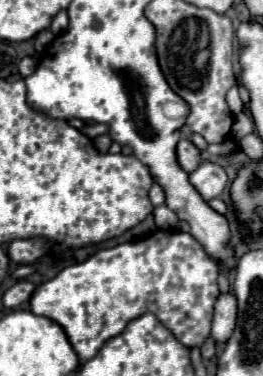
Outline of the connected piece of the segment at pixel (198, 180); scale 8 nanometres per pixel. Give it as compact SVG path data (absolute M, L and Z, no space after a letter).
M203 162L195 172L189 174L191 184L197 188L197 192L203 196L203 200L213 200L223 194L227 188L227 174L219 164L213 162Z

